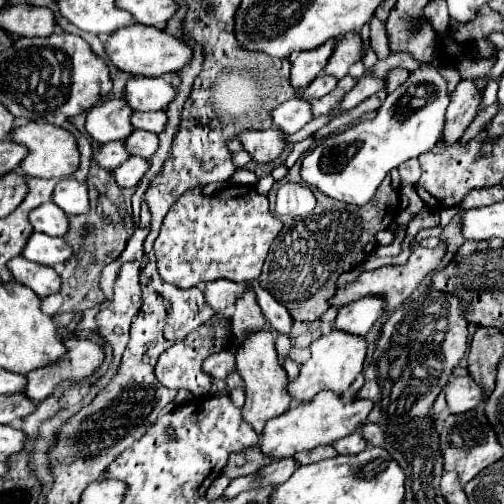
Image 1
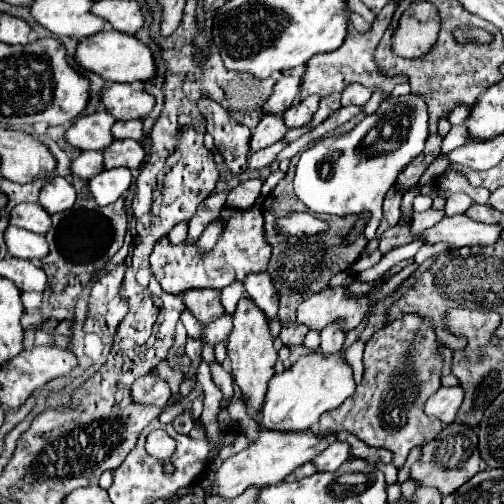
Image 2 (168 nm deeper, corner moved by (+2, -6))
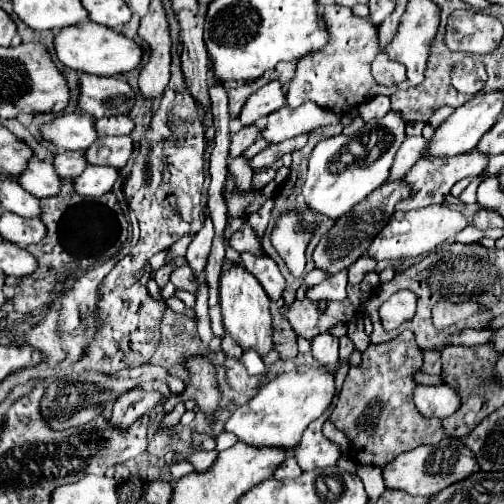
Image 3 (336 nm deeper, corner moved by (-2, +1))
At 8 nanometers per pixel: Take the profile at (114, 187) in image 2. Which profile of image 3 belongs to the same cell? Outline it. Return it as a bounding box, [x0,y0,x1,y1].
[75,165,119,197]

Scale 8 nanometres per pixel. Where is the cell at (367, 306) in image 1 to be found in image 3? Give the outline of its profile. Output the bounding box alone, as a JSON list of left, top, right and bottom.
[311,331,339,367]

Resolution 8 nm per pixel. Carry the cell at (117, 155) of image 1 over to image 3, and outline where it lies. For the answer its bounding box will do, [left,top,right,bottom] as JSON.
[53,151,89,179]

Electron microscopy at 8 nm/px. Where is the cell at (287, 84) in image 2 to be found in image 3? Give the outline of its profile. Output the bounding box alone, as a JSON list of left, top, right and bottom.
[239,79,287,125]

